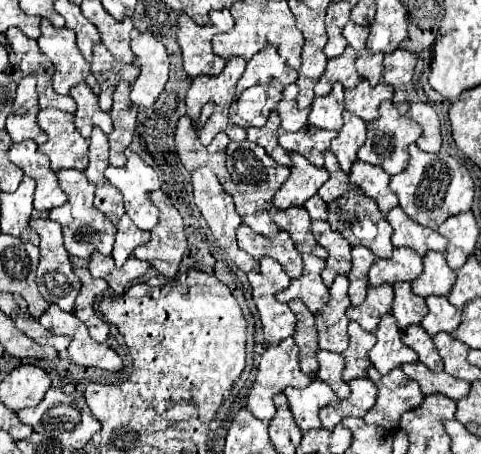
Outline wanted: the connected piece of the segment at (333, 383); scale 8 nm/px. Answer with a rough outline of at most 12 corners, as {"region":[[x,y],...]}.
{"region":[[319,351],[317,377],[337,393],[349,395],[341,379],[343,357],[333,351]]}

